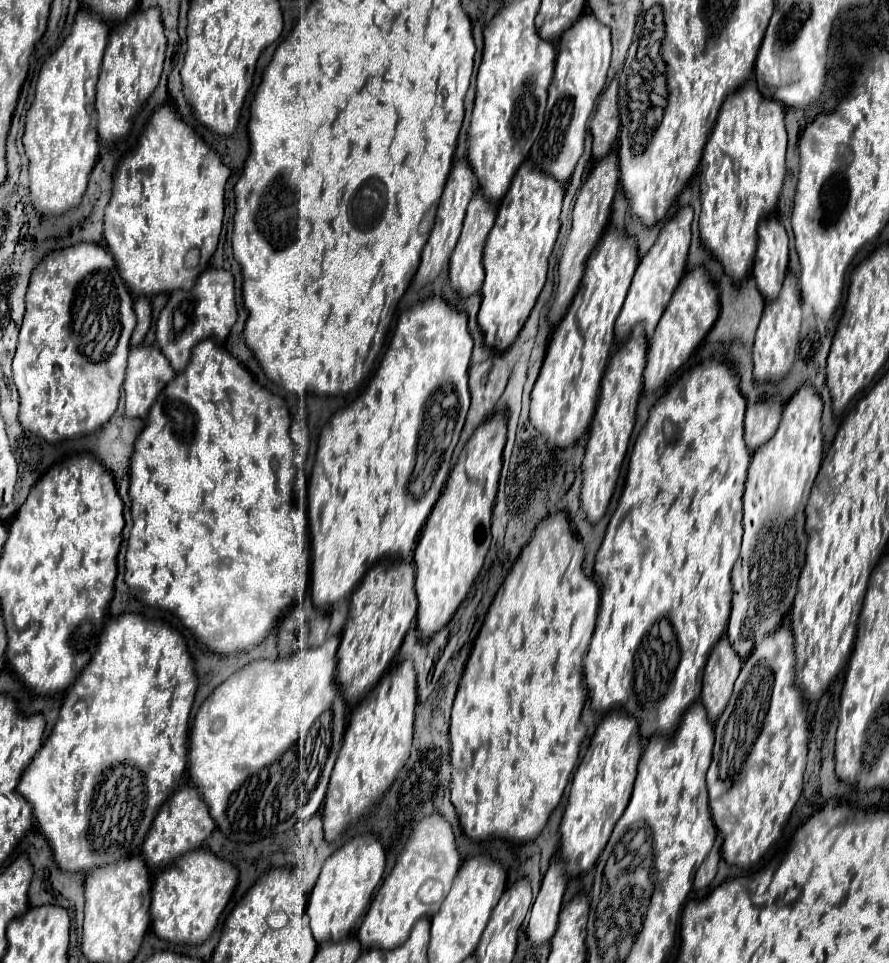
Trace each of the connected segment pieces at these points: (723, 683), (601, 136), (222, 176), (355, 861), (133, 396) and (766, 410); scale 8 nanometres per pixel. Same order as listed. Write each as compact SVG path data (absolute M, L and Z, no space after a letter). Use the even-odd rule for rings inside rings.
M722 636L708 658L702 678L702 704L708 710L710 722L716 722L718 716L724 712L732 696L732 688L740 668L742 668L742 660L730 646L728 638Z
M612 80L612 84L604 90L600 104L596 108L596 114L590 122L590 130L594 136L594 158L602 160L616 144L618 140L618 128L620 128L620 116L618 116L618 102L616 102L616 90L618 82Z
M170 106L156 110L140 136L136 148L118 164L112 198L106 206L104 238L116 268L130 286L134 296L156 296L162 292L190 290L194 280L208 268L210 258L218 246L222 220L224 220L224 186L230 170L220 162L216 150L212 150L190 126L186 126ZM198 248L200 260L196 266L186 264L186 254Z
M360 836L346 842L340 850L336 850L320 872L320 878L308 900L308 916L310 928L318 944L322 942L338 942L346 938L358 918L366 912L374 888L380 884L386 868L386 856L380 840L376 836Z
M156 346L132 348L124 380L126 414L132 418L146 418L154 400L174 376L176 372Z
M766 400L748 406L744 436L750 452L754 452L758 446L766 444L774 436L780 416L782 416L782 404L778 400Z

